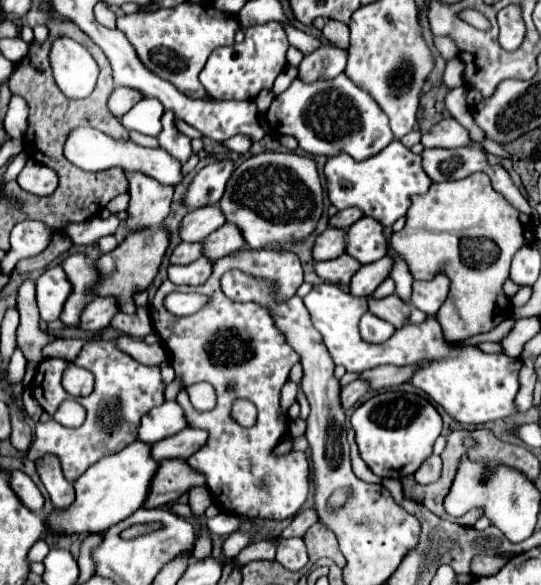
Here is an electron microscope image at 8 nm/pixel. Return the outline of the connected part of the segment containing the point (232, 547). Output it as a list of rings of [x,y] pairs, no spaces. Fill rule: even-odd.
[[[235,532],[231,534],[225,542],[223,542],[223,548],[221,548],[221,554],[223,554],[223,564],[231,562],[231,558],[235,558],[239,554],[241,548],[245,548],[249,544],[249,534],[247,532]]]

